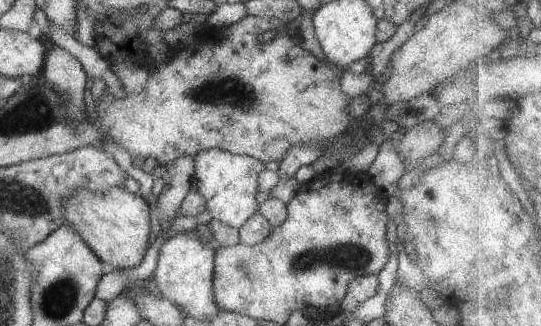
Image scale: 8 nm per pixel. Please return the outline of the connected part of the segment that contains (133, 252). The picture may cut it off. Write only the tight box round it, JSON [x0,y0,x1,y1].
[62,187,150,269]

